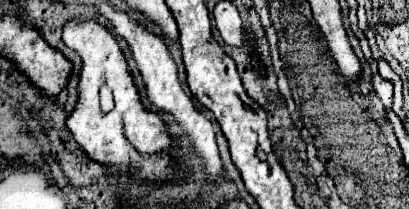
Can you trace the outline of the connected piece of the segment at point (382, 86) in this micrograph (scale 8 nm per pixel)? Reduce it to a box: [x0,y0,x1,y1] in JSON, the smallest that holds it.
[372,78,392,110]

